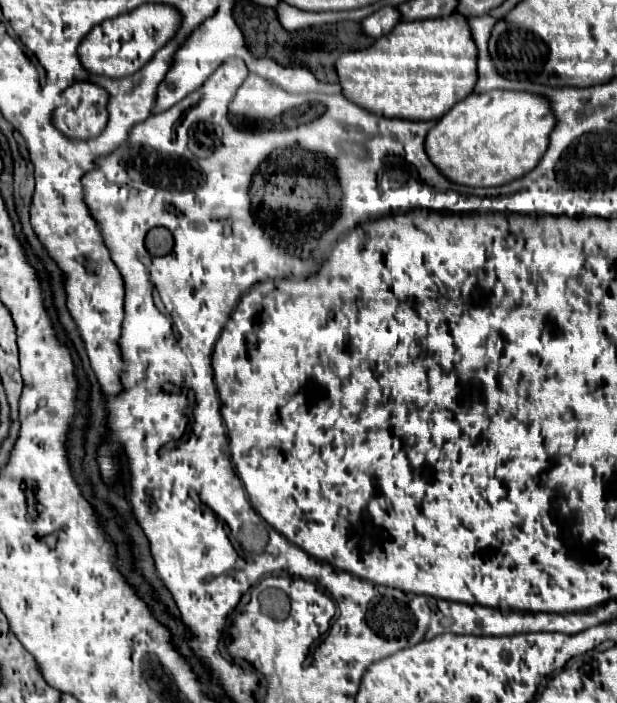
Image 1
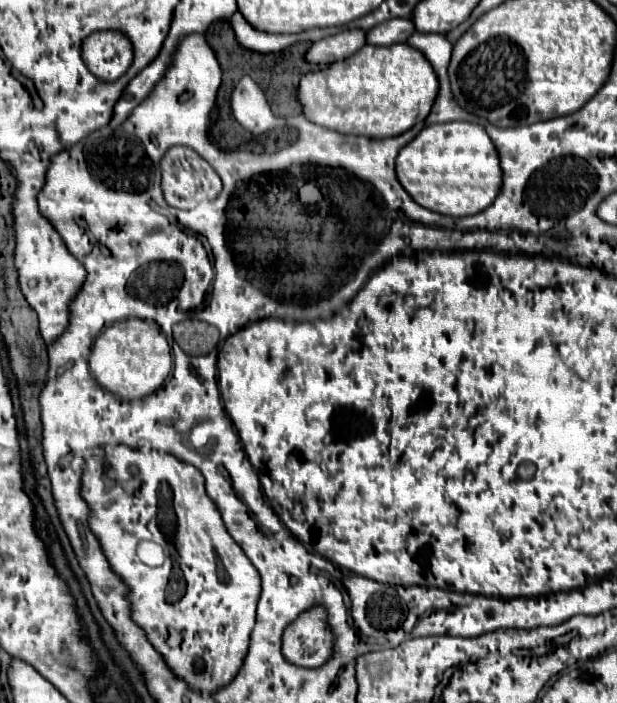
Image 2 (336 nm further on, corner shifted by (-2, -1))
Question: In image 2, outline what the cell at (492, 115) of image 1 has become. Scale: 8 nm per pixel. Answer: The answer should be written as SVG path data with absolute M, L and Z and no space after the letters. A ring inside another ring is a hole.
M453 121L427 125L395 159L395 175L403 189L421 207L447 215L467 217L487 209L501 189L499 155L485 129L475 123Z

